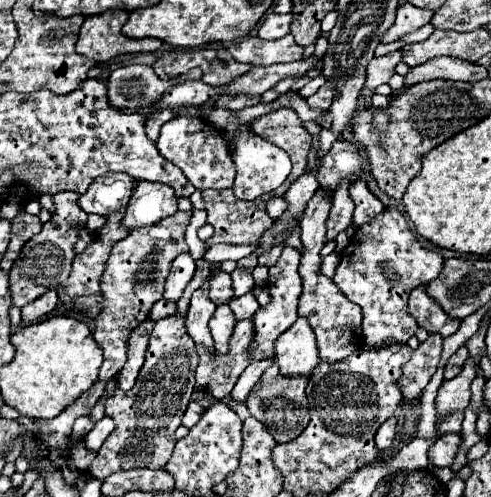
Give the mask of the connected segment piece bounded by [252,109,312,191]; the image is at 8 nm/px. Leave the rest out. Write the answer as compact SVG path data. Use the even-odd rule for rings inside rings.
M278 109L274 113L268 113L252 123L252 131L264 137L266 141L278 145L288 153L292 159L292 173L288 181L278 187L282 191L288 191L288 187L304 173L306 167L306 155L310 151L310 133L306 131L304 123L292 109Z

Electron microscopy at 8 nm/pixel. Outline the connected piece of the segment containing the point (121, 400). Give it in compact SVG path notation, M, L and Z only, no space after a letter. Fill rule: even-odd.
M166 317L154 323L146 361L130 391L114 389L106 399L104 415L116 423L114 433L106 439L96 459L90 463L90 475L94 479L106 479L112 473L128 471L136 467L164 469L174 451L174 431L182 425L182 415L190 403L194 391L194 371L198 365L198 353L194 341L184 329L182 317Z

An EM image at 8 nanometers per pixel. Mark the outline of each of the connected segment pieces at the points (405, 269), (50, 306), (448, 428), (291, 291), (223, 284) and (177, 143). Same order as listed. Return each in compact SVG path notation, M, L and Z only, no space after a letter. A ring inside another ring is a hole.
M388 207L370 223L364 223L354 231L348 247L342 251L332 281L352 303L362 307L362 333L368 345L384 345L386 339L406 343L418 331L416 319L406 311L410 291L434 281L440 275L442 265L444 259L436 251L430 251L416 241L406 217L398 209Z
M54 289L46 291L40 299L28 303L26 307L22 307L22 323L24 325L30 325L30 323L36 323L38 319L50 315L58 305L58 293Z
M454 413L448 415L446 419L438 419L438 429L442 433L460 433L460 425L462 425L462 413Z
M284 247L280 259L274 267L270 267L270 275L266 279L266 289L270 293L270 303L260 307L254 315L254 341L250 345L250 359L270 359L274 357L274 343L276 339L296 323L298 313L298 299L302 295L302 279L298 275L300 265L300 251L292 247Z
M220 271L218 275L214 275L210 279L210 299L216 303L216 305L222 305L222 303L230 303L234 299L234 289L232 289L232 279L228 273Z
M180 115L170 119L168 123L162 125L160 129L160 139L156 141L158 153L174 163L176 167L182 169L186 179L198 189L228 189L234 185L236 177L236 167L230 159L226 139L218 131L214 131L204 119L190 117L190 115Z

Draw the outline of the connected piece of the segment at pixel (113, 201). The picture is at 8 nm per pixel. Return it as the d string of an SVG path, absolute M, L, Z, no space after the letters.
M106 173L88 187L84 195L78 197L78 207L84 213L110 215L128 205L132 197L134 179L126 173Z

